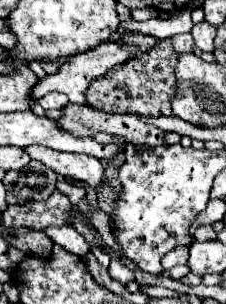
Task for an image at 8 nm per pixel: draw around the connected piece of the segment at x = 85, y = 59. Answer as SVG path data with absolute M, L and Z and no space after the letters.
M126 30L126 32L122 32L122 34L118 36L118 40L108 40L108 42L104 42L104 44L100 44L100 46L84 52L84 54L72 56L70 62L64 62L54 76L46 76L46 78L42 78L42 80L34 86L32 98L34 98L34 100L40 100L40 98L42 98L44 94L48 94L48 92L62 92L62 94L68 96L70 102L84 104L84 92L86 92L88 84L90 84L94 78L98 78L100 74L104 74L106 70L110 70L110 68L116 66L116 64L122 64L122 62L126 62L126 60L130 60L130 58L138 58L138 56L146 54L156 42L158 42L158 40L156 40L154 36L148 36L148 34L142 34L142 32L134 32L134 30Z

